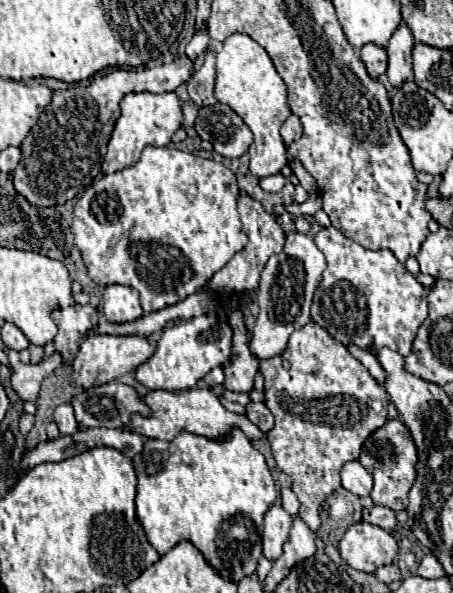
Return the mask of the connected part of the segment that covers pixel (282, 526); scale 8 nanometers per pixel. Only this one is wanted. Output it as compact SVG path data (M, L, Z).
M271 505L267 509L261 541L263 541L263 555L269 561L277 561L281 557L283 543L289 539L291 523L293 523L291 515L281 505Z

